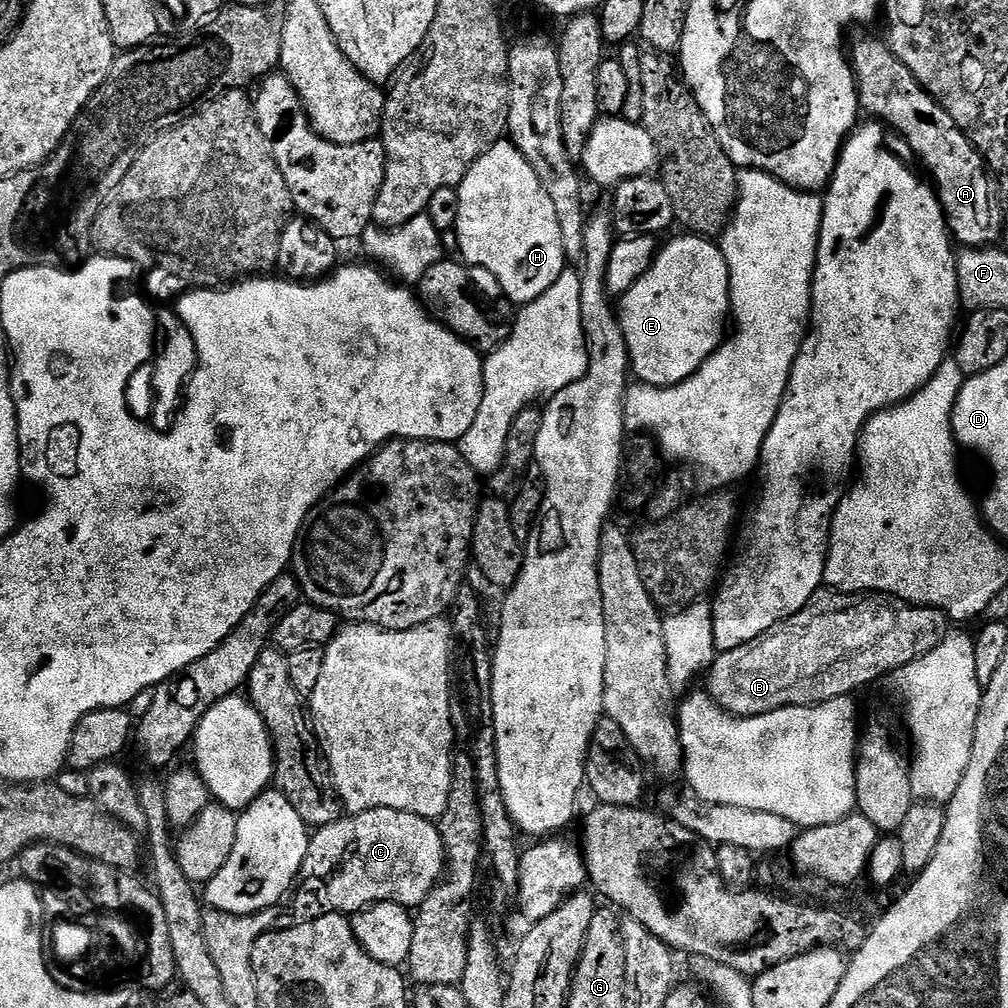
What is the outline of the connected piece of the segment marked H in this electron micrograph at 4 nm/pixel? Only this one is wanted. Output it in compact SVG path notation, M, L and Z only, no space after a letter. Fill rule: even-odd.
M501 138L482 153L458 186L455 236L463 259L473 269L485 268L516 306L537 300L566 271L554 202L550 202L550 194L546 194L534 166L508 138Z

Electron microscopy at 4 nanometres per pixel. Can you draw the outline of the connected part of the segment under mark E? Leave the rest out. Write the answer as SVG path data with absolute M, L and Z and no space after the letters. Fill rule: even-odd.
M695 234L683 235L670 241L665 248L663 245L650 270L646 270L646 274L642 274L642 278L638 278L638 282L618 300L618 319L622 334L626 334L631 371L637 381L659 388L670 388L693 376L724 343L730 324L732 279L719 243Z

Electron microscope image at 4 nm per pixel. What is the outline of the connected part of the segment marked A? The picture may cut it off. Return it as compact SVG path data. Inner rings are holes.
M872 36L853 44L851 41L850 63L856 74L861 109L872 115L869 117L885 125L888 123L929 172L927 175L936 189L936 198L944 211L944 222L953 241L964 248L995 245L1004 228L1004 216L996 205L998 196L994 191L994 180L984 157L960 129L958 122L954 122L944 107L920 85L918 78L902 66L881 37L879 40Z

